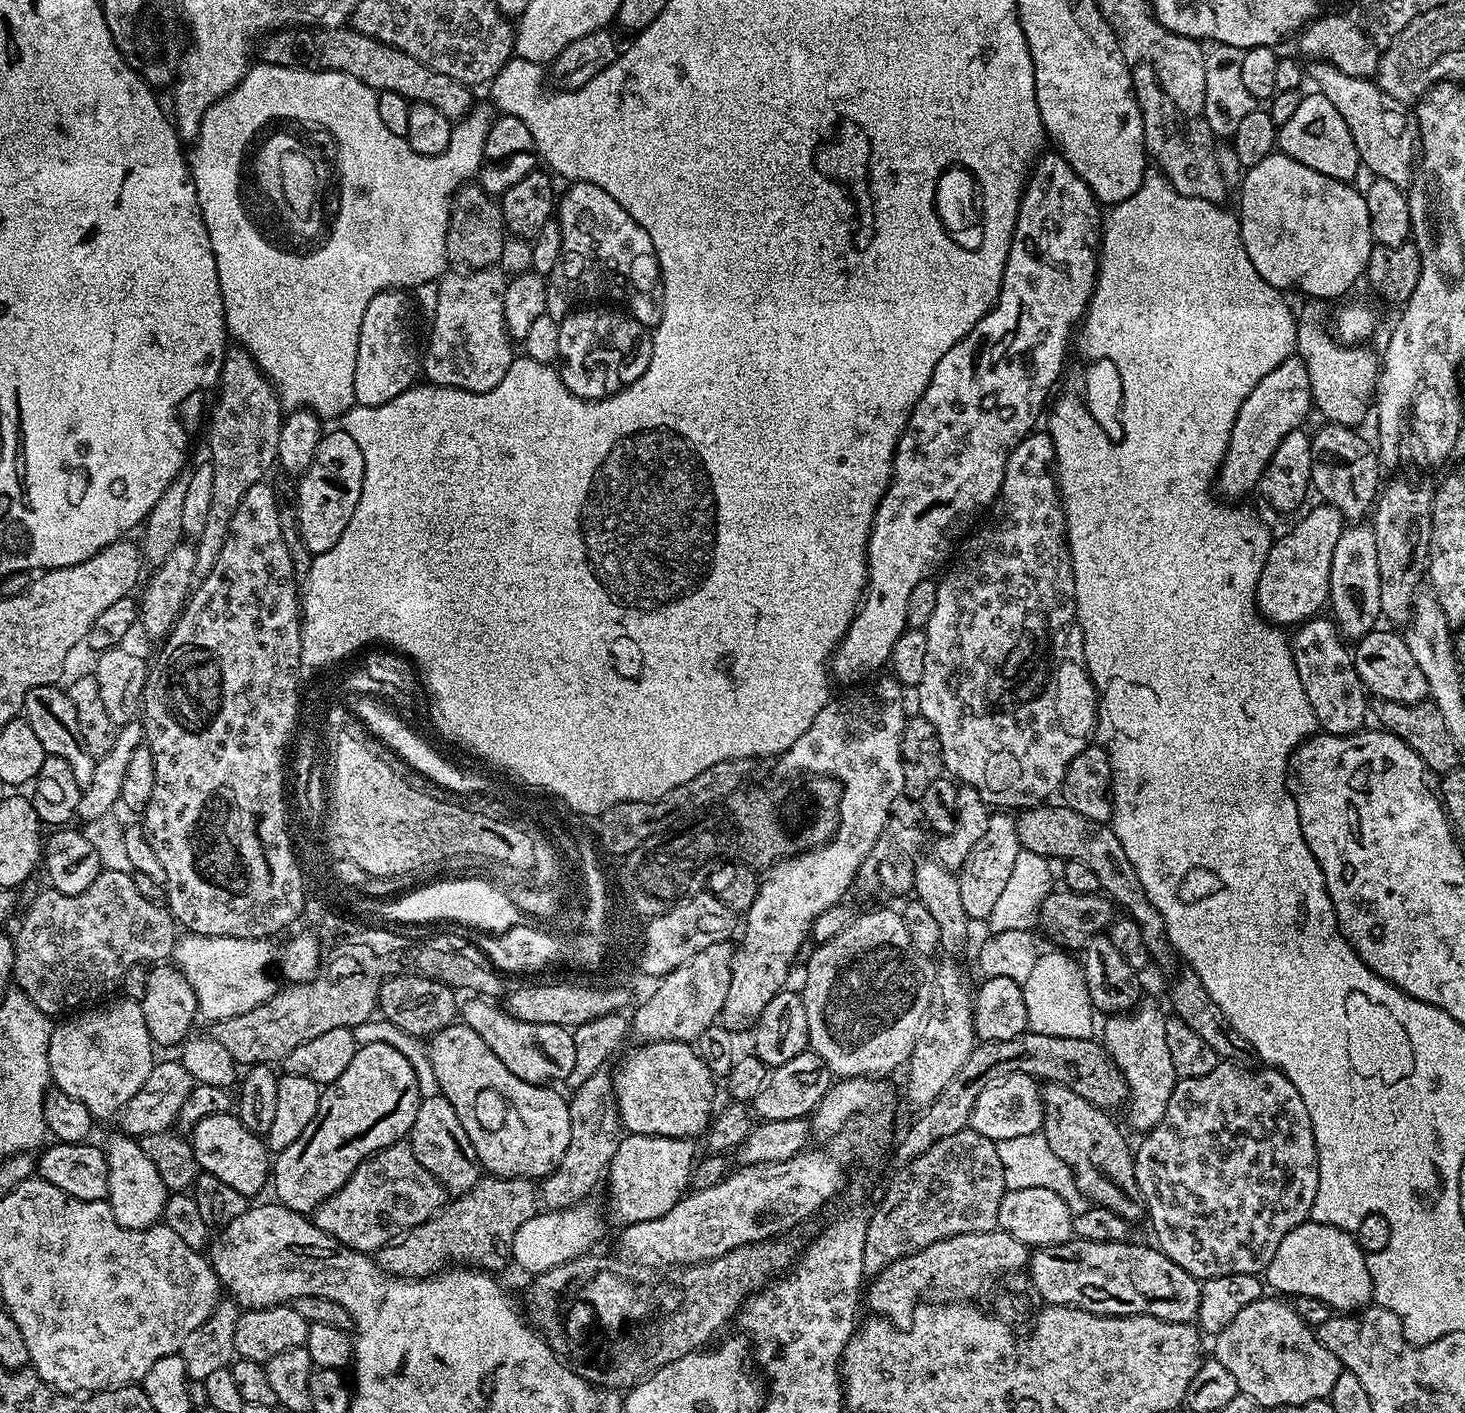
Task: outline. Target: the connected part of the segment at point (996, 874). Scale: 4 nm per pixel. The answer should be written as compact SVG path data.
M1004 810L993 811L988 817L986 834L982 834L982 838L978 838L978 842L972 845L970 854L964 860L963 866L958 869L958 879L962 890L962 906L966 910L969 921L987 921L990 910L994 910L994 902L998 902L1003 888L1006 887L1006 882L1010 878L1010 870L1014 870L1014 858L1018 858L1021 850L1020 839L1016 833L1016 816Z

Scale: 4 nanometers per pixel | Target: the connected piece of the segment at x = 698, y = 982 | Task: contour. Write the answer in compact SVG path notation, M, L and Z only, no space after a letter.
M721 942L714 946L706 946L706 950L698 950L694 958L686 958L686 962L682 962L682 966L676 968L676 975L670 976L666 991L648 1000L642 1012L634 1012L632 1032L640 1039L640 1042L653 1040L695 1042L707 1027L721 1019L726 1002L726 990L730 990L730 978L732 977L734 948L733 945L730 945L731 943Z

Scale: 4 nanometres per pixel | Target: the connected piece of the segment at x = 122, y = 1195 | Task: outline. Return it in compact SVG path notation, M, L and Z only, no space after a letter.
M123 1134L112 1136L106 1143L106 1155L110 1170L107 1201L118 1226L148 1228L152 1224L161 1223L170 1193L157 1167L143 1152L139 1139Z

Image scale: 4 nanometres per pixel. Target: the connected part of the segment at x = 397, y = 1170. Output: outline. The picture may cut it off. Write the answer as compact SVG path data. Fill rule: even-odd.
M407 1142L392 1144L373 1156L367 1156L350 1174L350 1178L330 1198L326 1198L311 1213L310 1219L326 1234L330 1234L340 1244L353 1248L355 1252L375 1254L387 1244L399 1241L404 1233L414 1226L426 1222L440 1211L446 1200L446 1189L437 1182L434 1174L414 1158L414 1150Z

